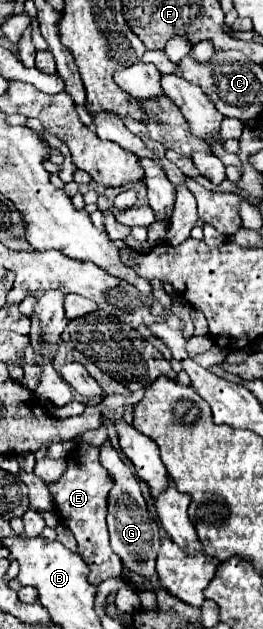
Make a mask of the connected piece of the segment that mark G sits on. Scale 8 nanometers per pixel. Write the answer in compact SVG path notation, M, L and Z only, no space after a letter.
M104 442L100 446L100 464L108 470L108 474L114 480L114 486L108 494L108 530L110 530L110 544L112 550L122 558L124 566L150 578L152 582L158 582L158 574L154 568L154 560L160 548L160 526L154 520L152 512L148 512L146 500L140 492L138 480L132 474L132 470L124 464L124 460L118 456L118 450L110 446L110 442Z

